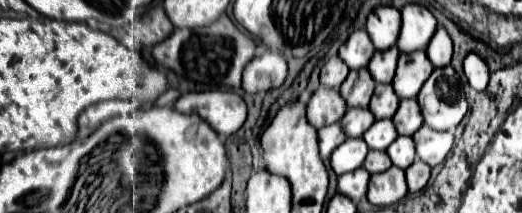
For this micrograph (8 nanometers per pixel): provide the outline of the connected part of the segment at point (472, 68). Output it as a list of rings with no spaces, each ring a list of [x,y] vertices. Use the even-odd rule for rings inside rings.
[[[468,53],[464,59],[464,73],[470,81],[470,85],[476,91],[484,91],[488,85],[488,77],[490,77],[490,69],[486,65],[486,61],[478,55],[478,53]]]

